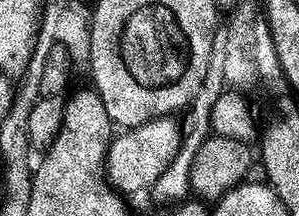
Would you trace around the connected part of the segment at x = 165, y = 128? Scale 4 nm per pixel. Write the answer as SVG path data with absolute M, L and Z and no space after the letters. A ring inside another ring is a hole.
M174 118L154 119L141 127L133 127L116 134L107 148L105 179L120 196L150 192L154 183L170 166L182 145L180 124Z

